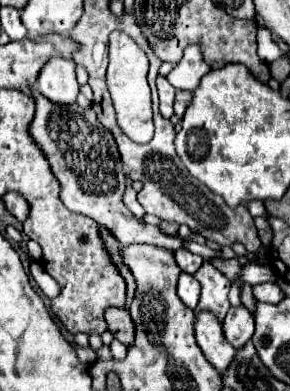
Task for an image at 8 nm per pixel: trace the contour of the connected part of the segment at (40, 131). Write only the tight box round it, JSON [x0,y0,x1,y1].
[29,95,183,251]

